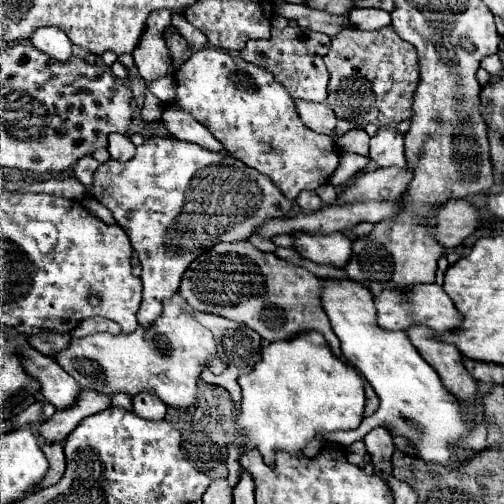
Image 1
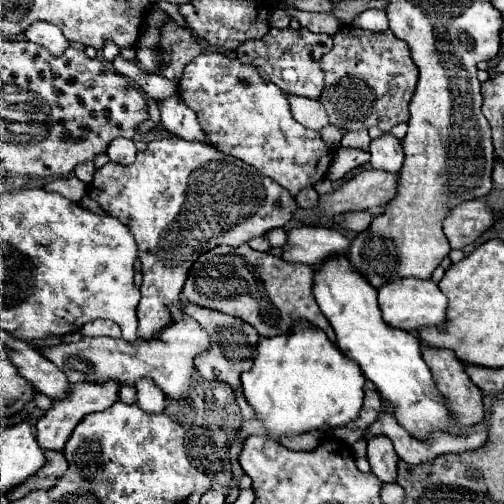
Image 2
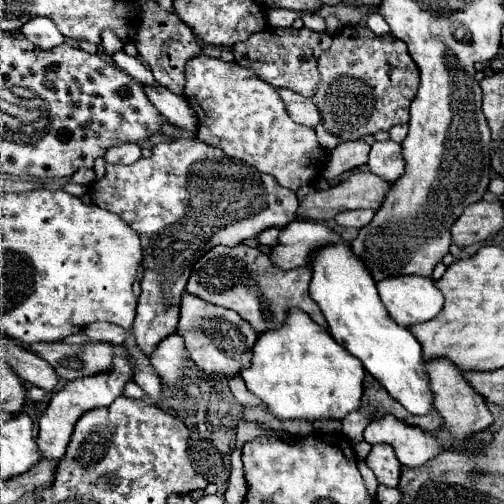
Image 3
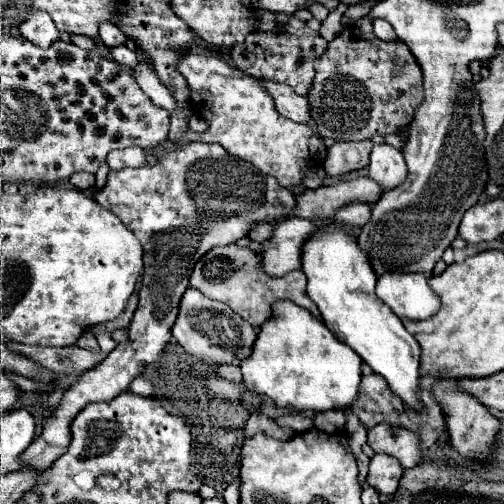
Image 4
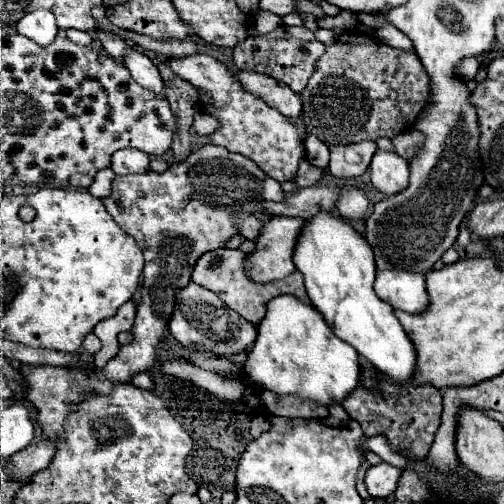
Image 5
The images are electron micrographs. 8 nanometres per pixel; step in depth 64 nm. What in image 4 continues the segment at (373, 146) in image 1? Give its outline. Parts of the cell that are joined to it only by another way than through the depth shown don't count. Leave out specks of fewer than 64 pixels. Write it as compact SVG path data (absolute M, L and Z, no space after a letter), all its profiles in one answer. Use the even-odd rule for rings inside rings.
M376 144L370 154L370 178L374 178L384 190L396 188L400 180L406 180L406 162L398 148L390 144Z

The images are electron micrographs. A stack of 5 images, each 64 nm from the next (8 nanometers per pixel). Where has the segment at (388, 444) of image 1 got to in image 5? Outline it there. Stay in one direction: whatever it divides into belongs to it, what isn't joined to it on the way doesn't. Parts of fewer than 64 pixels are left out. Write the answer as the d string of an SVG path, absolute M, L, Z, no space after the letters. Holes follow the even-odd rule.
M378 462L376 466L370 466L366 472L366 488L368 494L374 498L388 498L400 480L402 470L388 464L388 462Z

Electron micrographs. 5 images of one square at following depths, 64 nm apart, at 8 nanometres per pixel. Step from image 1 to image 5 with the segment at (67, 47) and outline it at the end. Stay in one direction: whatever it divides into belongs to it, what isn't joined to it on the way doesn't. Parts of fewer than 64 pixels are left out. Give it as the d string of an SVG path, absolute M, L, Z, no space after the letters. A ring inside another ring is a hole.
M34 10L30 14L26 14L20 24L16 24L18 34L34 40L40 46L48 46L56 34L58 34L58 26L56 20L52 16L52 12L48 10Z

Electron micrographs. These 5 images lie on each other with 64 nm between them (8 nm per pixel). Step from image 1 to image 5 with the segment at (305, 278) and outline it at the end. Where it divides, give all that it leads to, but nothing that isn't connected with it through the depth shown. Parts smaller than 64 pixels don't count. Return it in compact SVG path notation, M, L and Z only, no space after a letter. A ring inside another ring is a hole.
M218 248L218 250L206 252L204 256L200 256L200 260L196 262L196 266L192 270L192 282L216 292L216 296L220 296L220 300L224 300L234 312L238 312L244 320L248 320L252 324L260 324L260 320L266 316L266 304L276 296L292 294L300 302L310 304L310 298L306 296L306 290L304 290L302 272L296 270L282 280L274 280L268 284L256 284L246 272L246 256L248 254L244 254L238 248Z

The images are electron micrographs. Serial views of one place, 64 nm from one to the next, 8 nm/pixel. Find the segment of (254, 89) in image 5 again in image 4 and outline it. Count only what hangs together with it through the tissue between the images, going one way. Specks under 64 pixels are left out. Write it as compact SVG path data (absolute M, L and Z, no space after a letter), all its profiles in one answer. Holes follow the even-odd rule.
M264 82L266 90L272 94L276 100L276 108L282 116L294 120L294 122L310 122L310 108L308 100L304 96L298 96L288 84L278 84L278 82Z

